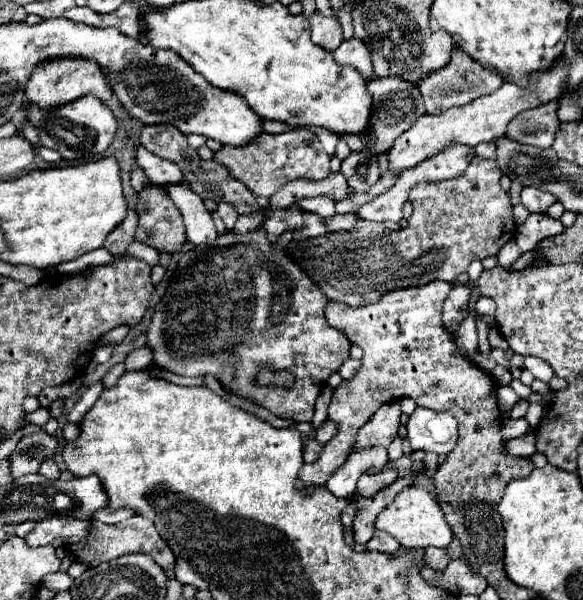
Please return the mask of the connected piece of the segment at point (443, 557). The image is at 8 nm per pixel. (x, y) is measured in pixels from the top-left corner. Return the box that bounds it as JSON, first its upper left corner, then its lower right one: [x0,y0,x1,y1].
[425,547,451,571]

